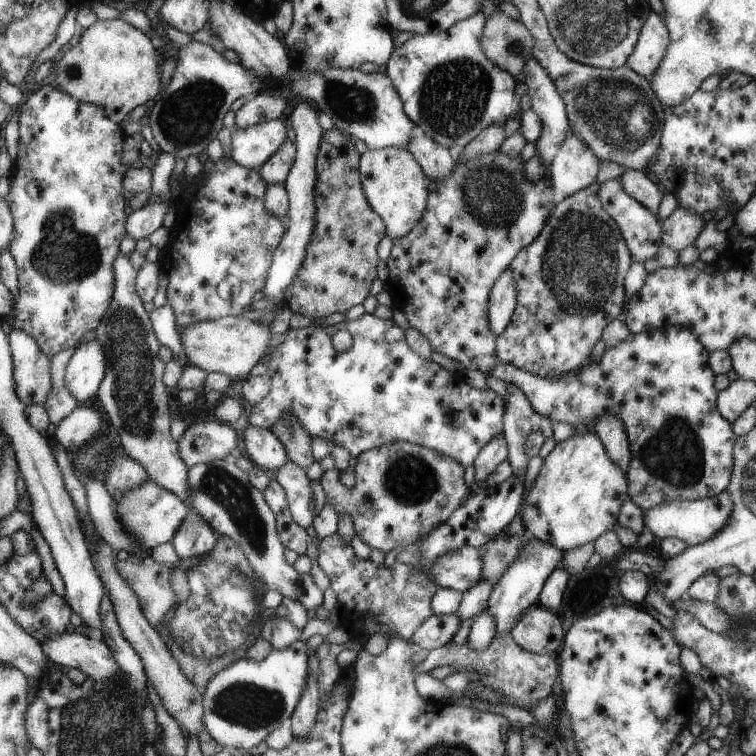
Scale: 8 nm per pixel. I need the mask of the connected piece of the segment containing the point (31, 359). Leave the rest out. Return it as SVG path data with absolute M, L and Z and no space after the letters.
M12 329L9 332L8 347L11 349L12 364L15 366L15 370L12 371L12 379L15 381L15 393L19 400L25 406L44 404L47 391L50 387L50 358L41 352L34 338L17 329Z

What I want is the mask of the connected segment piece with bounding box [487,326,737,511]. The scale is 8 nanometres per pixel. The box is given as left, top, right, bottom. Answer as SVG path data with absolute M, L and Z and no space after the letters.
M671 326L656 328L656 330L653 331L643 331L633 334L629 333L627 338L621 340L616 346L605 348L597 362L589 361L588 363L585 363L584 367L581 367L579 371L564 372L563 375L559 375L556 379L548 379L534 375L533 373L526 373L521 369L515 368L512 364L501 362L498 362L487 375L491 374L493 378L499 378L499 380L502 380L503 382L518 386L527 397L534 412L541 414L542 417L553 420L553 422L565 422L565 424L571 424L573 427L577 426L577 424L583 424L586 428L591 429L596 423L596 420L600 419L601 415L605 415L606 413L611 415L613 412L627 432L629 448L632 453L632 459L626 470L628 485L627 498L631 499L633 504L636 504L641 510L645 511L662 505L663 503L670 503L675 499L694 501L719 495L721 491L726 490L730 483L733 460L732 451L733 448L735 448L737 436L733 434L730 422L726 421L724 417L720 415L717 408L716 399L718 392L715 387L715 373L708 363L708 353L708 349L701 344L700 339L690 329Z

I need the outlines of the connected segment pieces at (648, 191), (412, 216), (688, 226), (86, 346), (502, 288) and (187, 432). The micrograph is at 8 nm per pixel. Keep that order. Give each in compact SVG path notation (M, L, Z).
M625 169L617 178L630 197L640 201L652 213L657 211L662 194L642 170Z
M404 148L366 149L360 156L361 184L373 212L385 221L389 238L408 234L427 206L430 183L416 159Z
M685 207L675 209L661 221L661 242L675 252L693 243L704 228L707 216L697 215Z
M97 339L81 342L74 348L64 370L64 385L75 400L85 402L98 390L107 374L107 355Z
M507 266L489 291L488 325L495 336L509 324L514 313L517 296L514 284L511 269Z
M203 420L187 424L176 445L178 456L190 467L229 458L229 452L239 440L238 426L220 424L217 420Z

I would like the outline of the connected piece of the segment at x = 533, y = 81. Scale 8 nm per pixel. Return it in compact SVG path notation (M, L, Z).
M533 56L524 64L521 73L524 74L523 83L525 83L528 88L526 94L530 98L530 108L535 111L535 114L537 114L541 123L541 132L533 145L542 167L547 171L547 174L542 178L547 178L549 165L551 164L555 153L558 151L560 144L563 142L563 139L569 132L568 117L564 108L562 96L557 88L555 88L553 80L549 78L548 74L544 71L544 68L541 68L541 65L533 58Z

